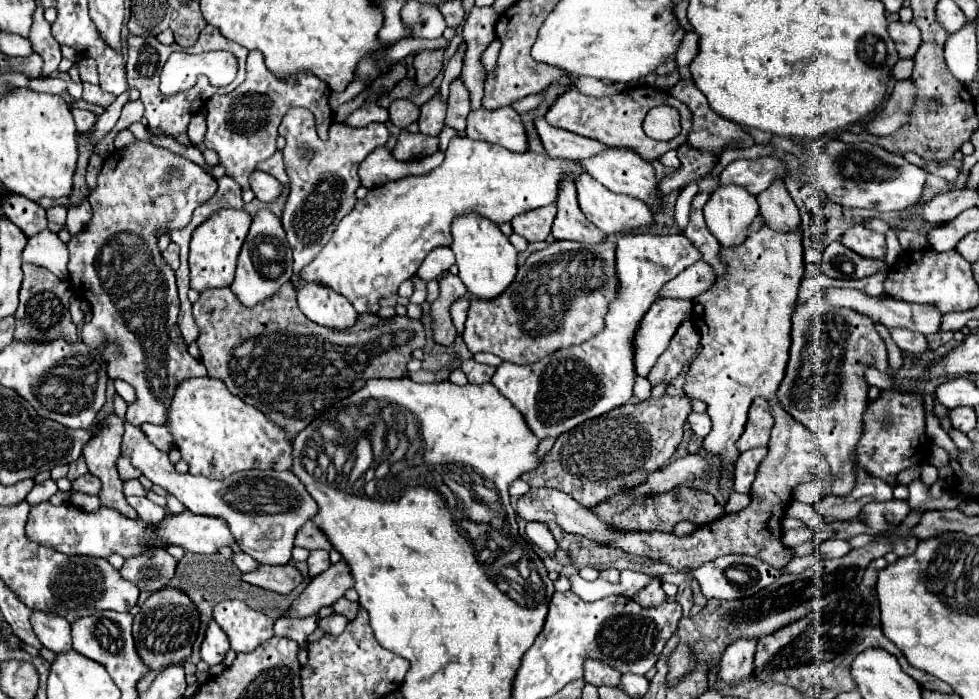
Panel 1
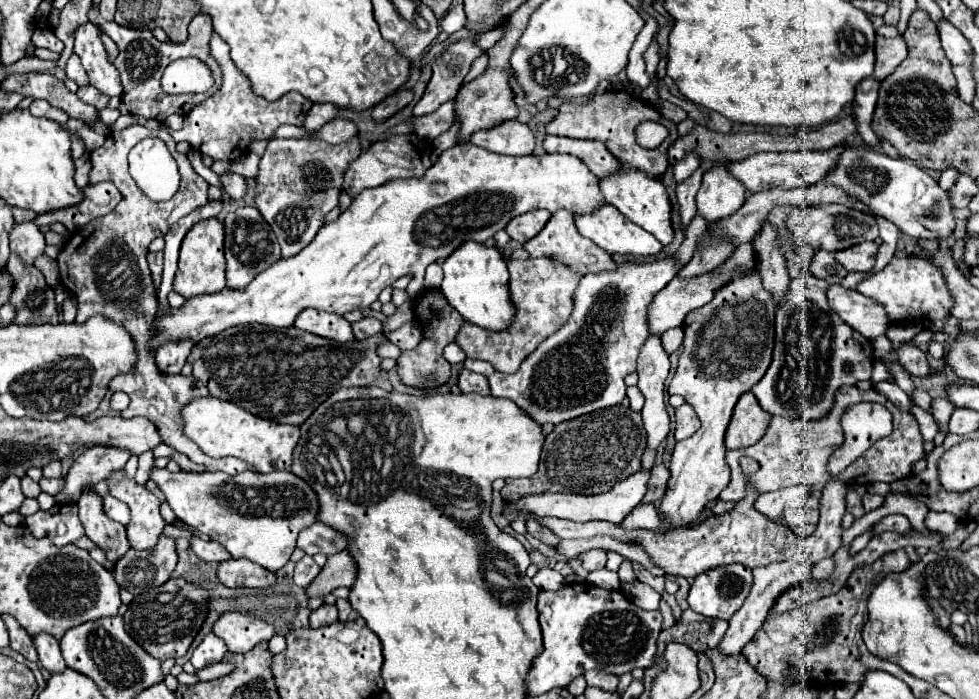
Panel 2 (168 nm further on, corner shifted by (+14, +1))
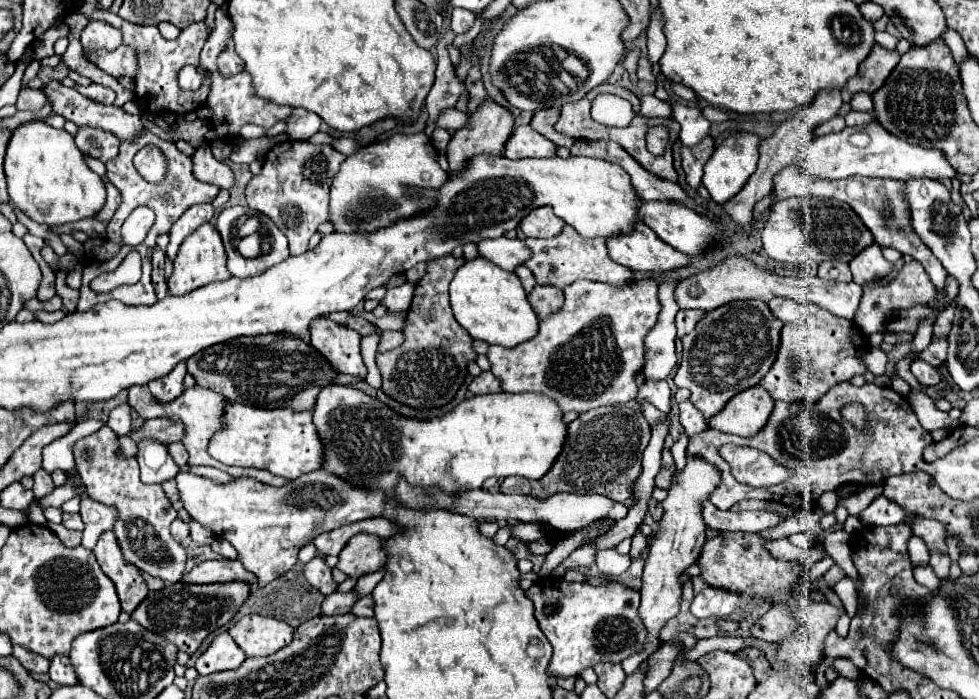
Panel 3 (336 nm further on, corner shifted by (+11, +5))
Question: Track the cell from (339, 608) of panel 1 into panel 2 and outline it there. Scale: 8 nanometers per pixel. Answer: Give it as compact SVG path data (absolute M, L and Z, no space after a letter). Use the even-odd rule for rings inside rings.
M338 599L338 601L336 601L336 607L338 607L340 621L352 621L352 619L358 617L358 613L352 609L352 605L350 605L348 599Z

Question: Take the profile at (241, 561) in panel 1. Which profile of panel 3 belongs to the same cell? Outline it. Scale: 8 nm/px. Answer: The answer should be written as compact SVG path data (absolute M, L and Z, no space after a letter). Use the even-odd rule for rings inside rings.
M47 523L47 527L59 535L59 539L67 545L67 547L77 547L81 543L81 531L71 531L71 529L65 529L63 525L53 525L53 523Z

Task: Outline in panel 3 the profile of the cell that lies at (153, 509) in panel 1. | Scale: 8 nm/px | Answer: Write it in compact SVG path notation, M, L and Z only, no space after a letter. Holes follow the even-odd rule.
M79 485L79 493L83 497L81 501L81 517L85 523L83 529L83 547L85 549L93 549L99 535L107 529L113 529L115 521L117 521L117 511L113 511L113 505L101 505L99 501L93 501L91 497L87 497L85 487Z

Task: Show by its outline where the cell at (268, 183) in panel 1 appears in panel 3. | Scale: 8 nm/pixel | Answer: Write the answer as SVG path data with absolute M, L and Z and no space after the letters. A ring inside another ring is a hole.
M207 143L197 147L197 151L193 155L193 175L199 181L213 183L213 185L227 189L227 191L235 187L235 173L231 171L231 167L227 163L217 161L213 157L211 147Z

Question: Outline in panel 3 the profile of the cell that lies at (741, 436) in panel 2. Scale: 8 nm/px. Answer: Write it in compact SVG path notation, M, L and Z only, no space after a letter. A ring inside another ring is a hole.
M755 385L733 397L723 413L717 413L709 425L721 433L753 437L765 427L771 411L773 399L761 385Z

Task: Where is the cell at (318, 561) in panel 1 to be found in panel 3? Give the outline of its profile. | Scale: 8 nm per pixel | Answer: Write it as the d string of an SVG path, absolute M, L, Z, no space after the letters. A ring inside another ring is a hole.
M319 555L313 557L309 563L305 563L303 575L309 581L309 585L319 589L323 595L331 595L337 587L337 583L331 577L331 567L327 567L327 563Z

